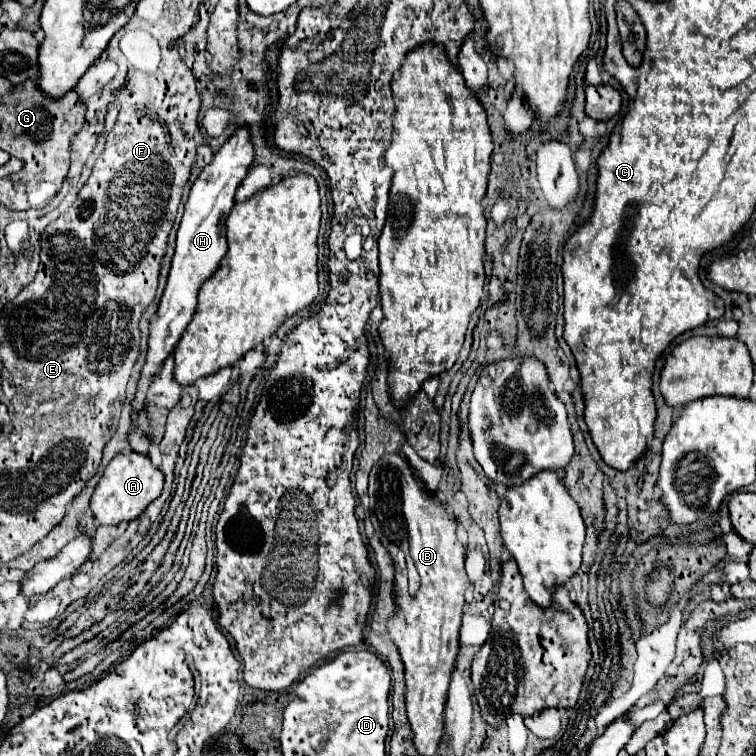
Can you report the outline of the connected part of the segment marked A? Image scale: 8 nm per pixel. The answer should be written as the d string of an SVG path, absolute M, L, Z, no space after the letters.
M135 450L119 452L119 456L115 456L109 462L99 484L95 486L95 492L91 498L91 512L101 524L117 526L123 520L127 522L135 520L149 506L149 502L153 502L161 494L163 482L165 482L163 472L151 464L149 456L139 454Z

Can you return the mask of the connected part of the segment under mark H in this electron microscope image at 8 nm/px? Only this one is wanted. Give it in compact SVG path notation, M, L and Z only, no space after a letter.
M245 124L219 148L213 162L203 168L203 172L191 186L191 194L185 202L185 212L183 212L183 218L177 230L177 246L175 246L173 262L171 262L169 280L167 280L163 298L159 302L157 320L151 320L151 328L149 328L151 330L149 332L149 354L147 354L147 364L141 374L137 394L135 394L135 402L133 402L135 412L143 408L145 392L147 392L147 386L153 374L157 374L161 362L173 352L173 348L179 342L179 336L183 334L185 326L191 322L191 316L197 304L197 290L201 288L203 280L207 280L207 276L213 274L215 266L225 256L225 250L227 250L225 220L235 204L235 192L239 184L243 182L243 178L247 176L253 164L253 158L255 158L255 148L251 142L251 130Z

